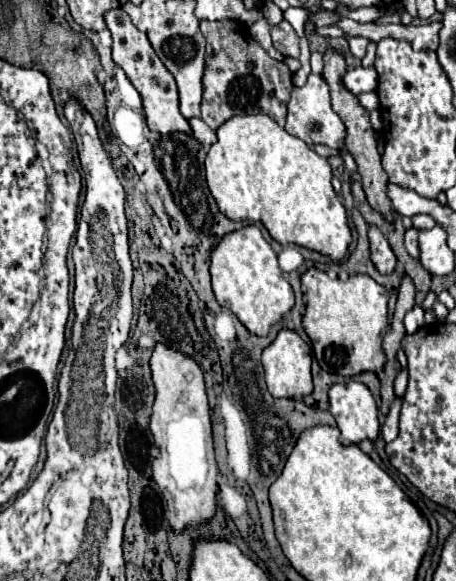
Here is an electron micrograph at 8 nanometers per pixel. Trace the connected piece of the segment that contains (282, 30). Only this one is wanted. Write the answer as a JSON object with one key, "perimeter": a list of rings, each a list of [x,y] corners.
{"perimeter":[[[285,19],[271,29],[271,37],[273,37],[273,47],[281,55],[299,57],[299,37],[297,37],[293,27]]]}

